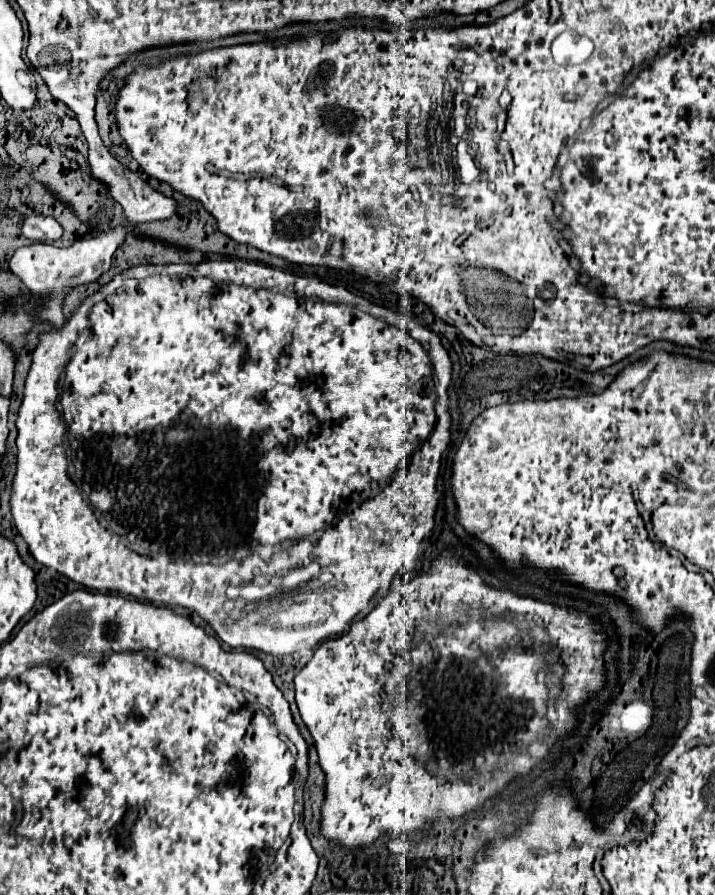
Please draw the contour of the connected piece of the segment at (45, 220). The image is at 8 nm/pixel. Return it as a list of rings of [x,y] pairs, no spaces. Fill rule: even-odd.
[[[27,215],[21,225],[21,233],[25,237],[61,237],[61,225],[47,215]]]

